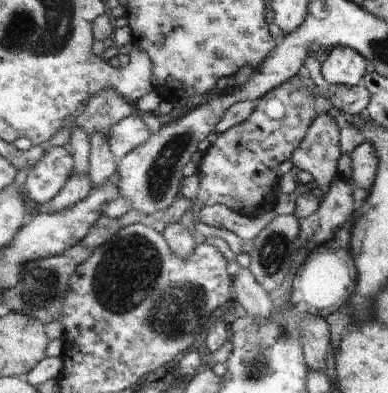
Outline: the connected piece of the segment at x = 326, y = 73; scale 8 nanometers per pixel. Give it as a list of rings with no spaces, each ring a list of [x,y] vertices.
[[[336,46],[321,64],[323,78],[336,86],[362,85],[368,70],[367,58],[348,46]]]

